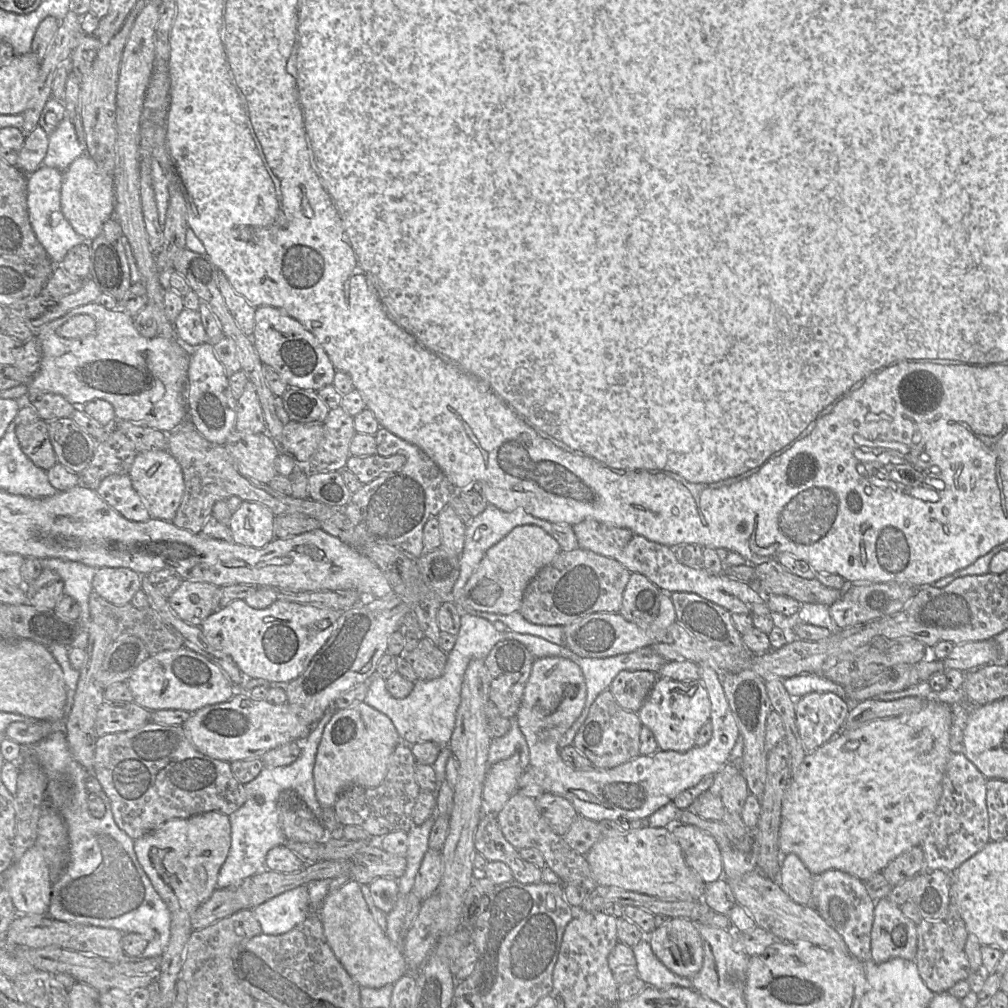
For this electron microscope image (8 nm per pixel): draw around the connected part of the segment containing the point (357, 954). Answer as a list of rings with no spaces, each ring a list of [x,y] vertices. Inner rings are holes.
[[[352,878],[336,891],[329,891],[318,910],[318,917],[322,921],[324,935],[329,946],[360,987],[381,988],[388,984],[394,984],[408,973],[402,948],[393,943],[377,924],[363,897],[361,885],[355,879]]]

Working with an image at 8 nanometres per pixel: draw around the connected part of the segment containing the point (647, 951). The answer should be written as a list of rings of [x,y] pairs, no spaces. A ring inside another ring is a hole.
[[[645,937],[637,945],[632,947],[636,958],[638,977],[647,986],[657,989],[670,987],[692,988],[691,979],[681,977],[670,971],[653,953],[648,937]]]

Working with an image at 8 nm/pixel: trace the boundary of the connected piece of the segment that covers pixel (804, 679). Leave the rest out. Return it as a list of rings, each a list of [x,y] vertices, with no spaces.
[[[801,674],[781,681],[786,691],[795,700],[812,692],[832,692],[841,698],[845,698],[846,695],[842,685],[816,674]]]

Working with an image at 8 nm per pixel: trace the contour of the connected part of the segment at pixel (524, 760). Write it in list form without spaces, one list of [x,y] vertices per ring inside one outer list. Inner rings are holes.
[[[516,716],[509,718],[511,728],[502,737],[492,738],[488,759],[487,772],[495,763],[508,759],[514,753],[518,752],[520,755],[520,764],[524,770],[530,766],[530,750],[523,735]]]

